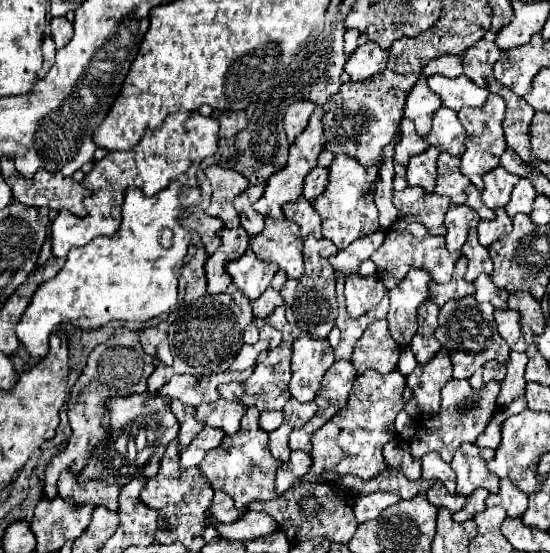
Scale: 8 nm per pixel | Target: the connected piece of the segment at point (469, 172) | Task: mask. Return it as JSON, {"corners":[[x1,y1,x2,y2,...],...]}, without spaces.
{"corners":[[489,94,487,102,481,108,461,108,459,120,467,130,467,150,461,156,461,172,479,188,483,190,483,174,491,168,499,166,499,158,507,148,503,136,503,116,505,116,505,100,499,94]]}

